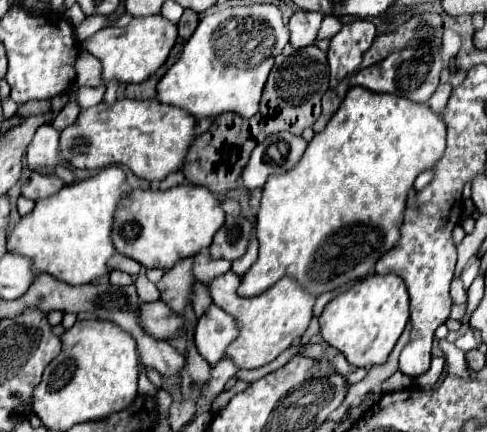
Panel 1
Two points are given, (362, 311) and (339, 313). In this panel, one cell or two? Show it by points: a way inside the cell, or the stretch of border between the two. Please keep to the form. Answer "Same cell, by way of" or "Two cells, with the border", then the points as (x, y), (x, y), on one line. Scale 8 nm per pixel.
Same cell, by way of (350, 313)

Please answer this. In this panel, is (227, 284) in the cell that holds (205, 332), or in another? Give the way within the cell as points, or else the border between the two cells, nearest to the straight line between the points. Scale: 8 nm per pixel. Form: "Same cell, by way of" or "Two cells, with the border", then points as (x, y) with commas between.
Two cells, with the border (213, 304), (216, 304), (220, 309), (232, 315), (234, 319), (237, 319), (239, 326)

